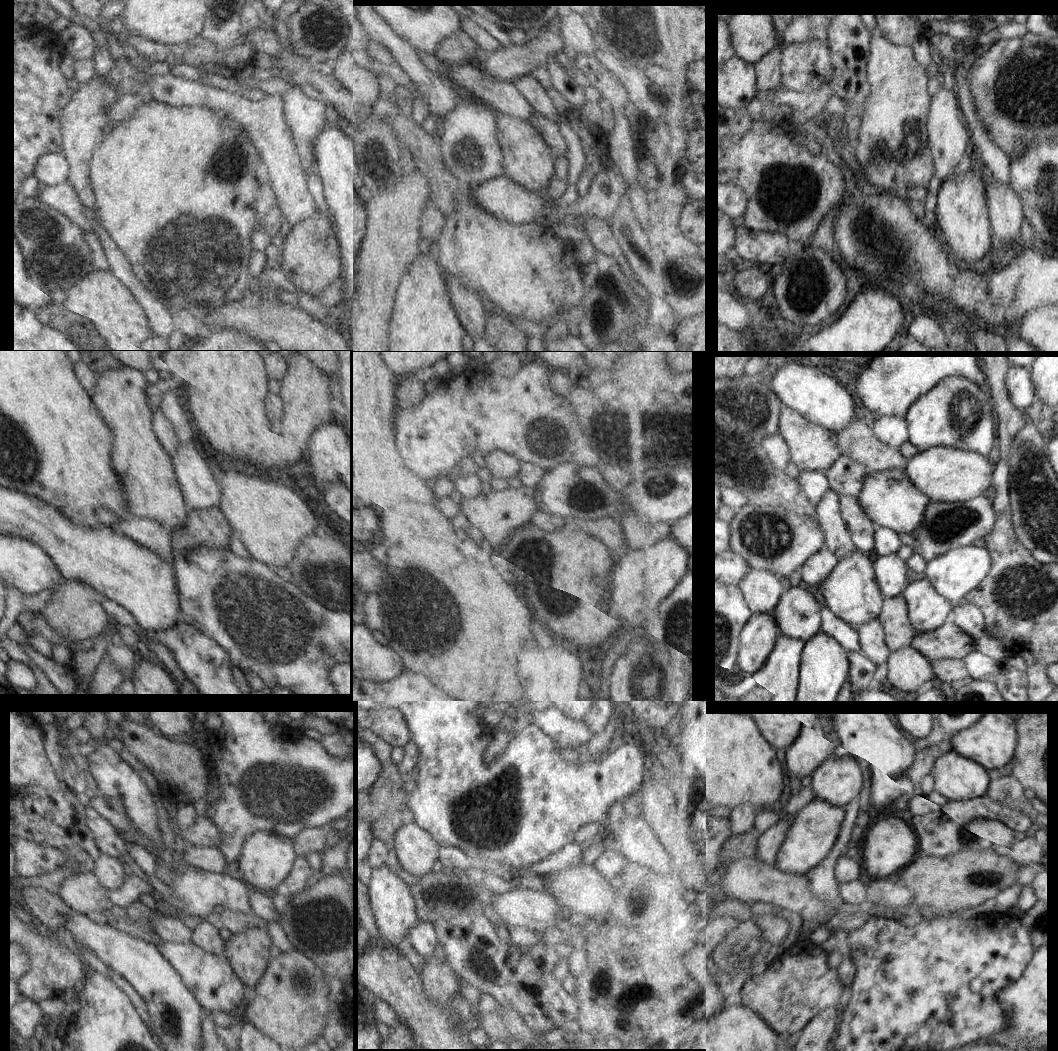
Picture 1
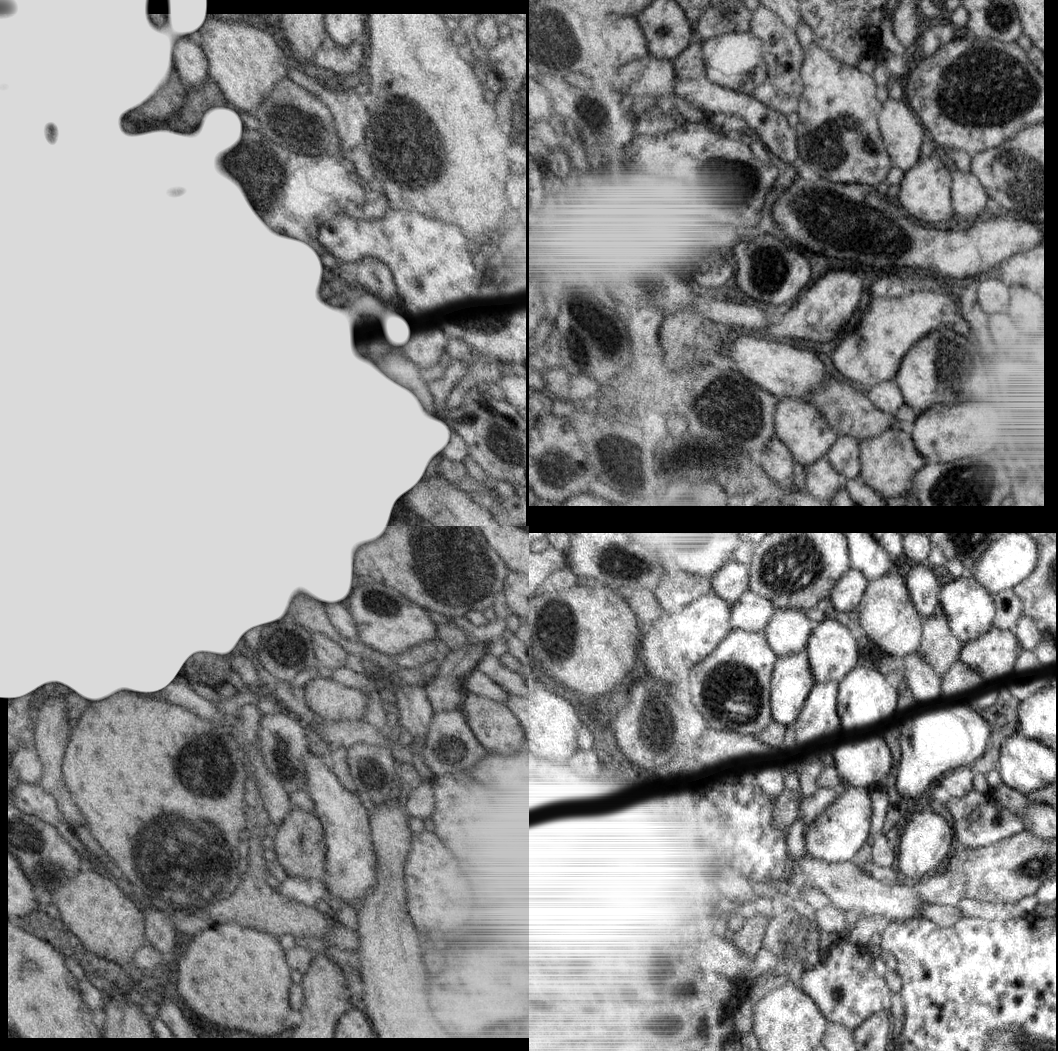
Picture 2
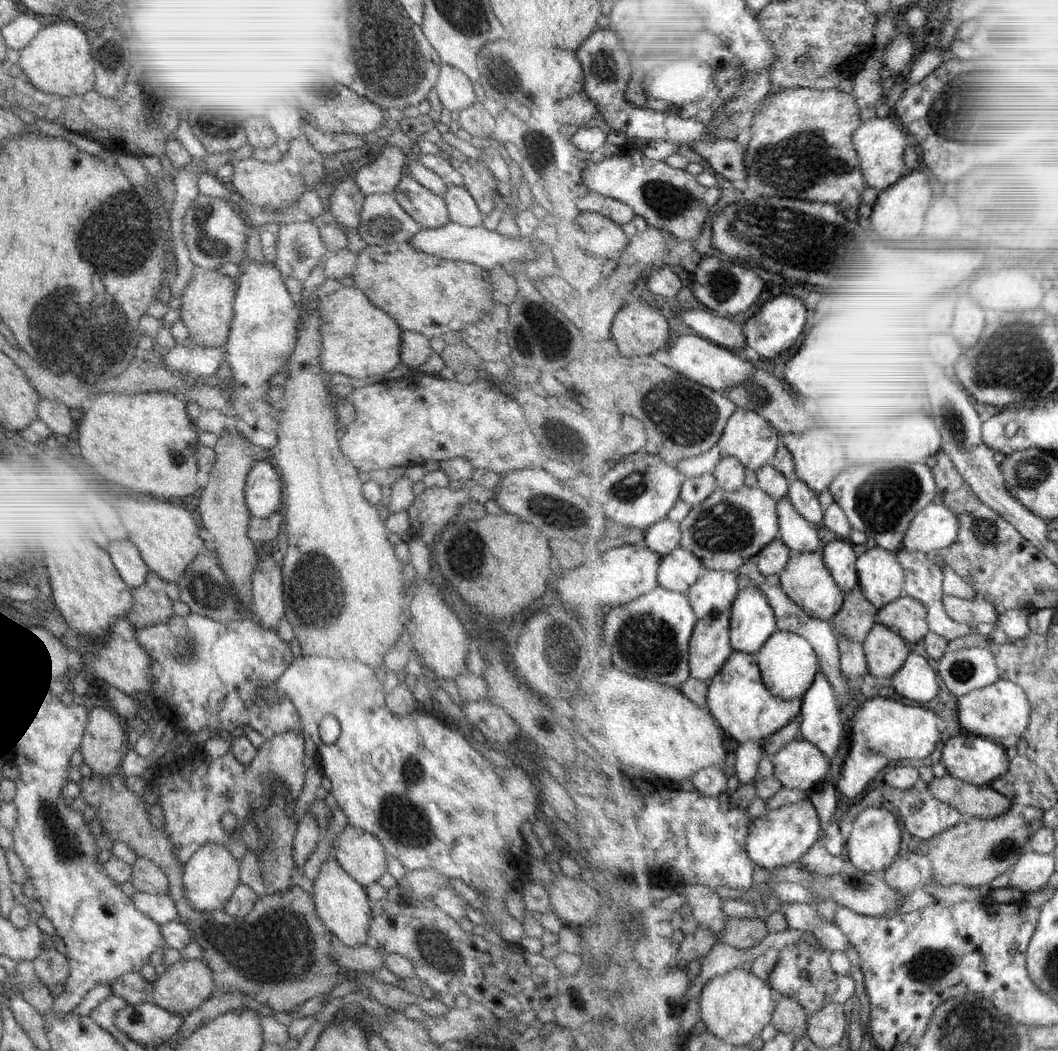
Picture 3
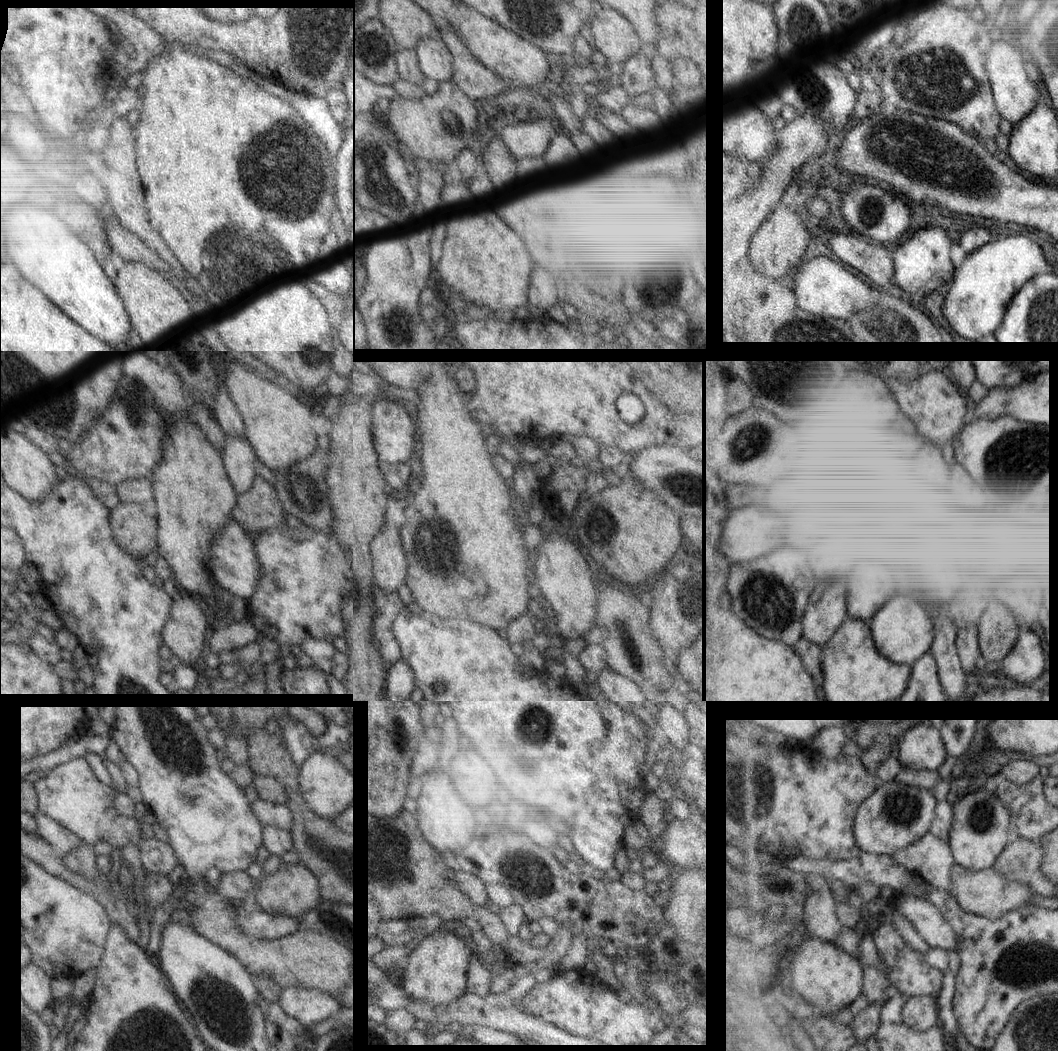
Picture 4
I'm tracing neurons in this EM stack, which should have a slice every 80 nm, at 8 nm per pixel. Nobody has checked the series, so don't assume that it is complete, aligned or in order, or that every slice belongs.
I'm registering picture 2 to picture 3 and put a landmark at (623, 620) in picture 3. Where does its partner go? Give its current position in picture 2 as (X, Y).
(711, 671)

